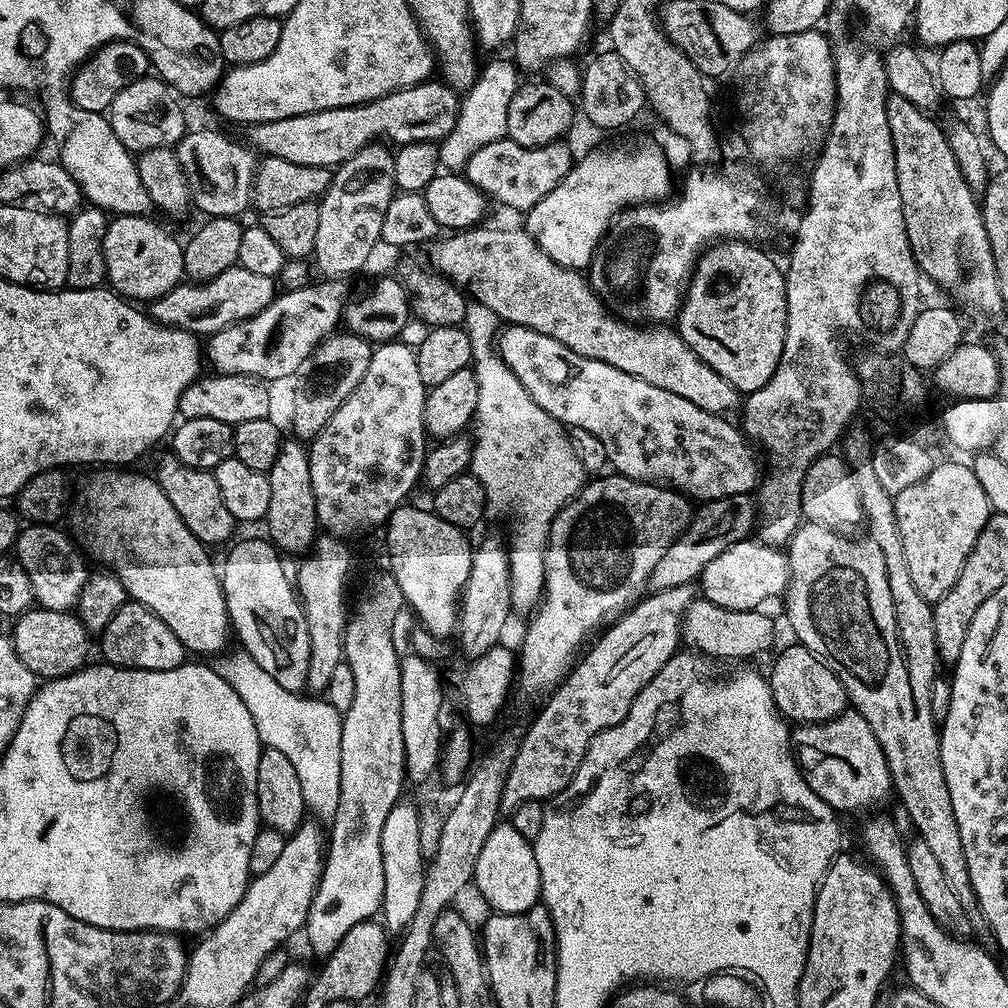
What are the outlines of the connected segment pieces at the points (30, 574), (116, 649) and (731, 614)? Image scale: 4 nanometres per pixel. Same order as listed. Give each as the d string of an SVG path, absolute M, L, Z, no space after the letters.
M51 524L21 527L16 537L14 555L18 562L22 562L26 578L30 578L33 601L46 610L66 612L75 609L82 586L86 586L88 581L90 568L84 565L85 553L79 547L76 549L58 529Z
M126 602L110 618L110 622L99 633L100 652L107 663L113 664L116 668L133 668L134 670L174 670L185 663L186 649L182 642L178 642L178 634L162 622L148 608L135 602Z
M703 598L693 602L680 618L680 639L685 649L719 660L748 660L760 656L772 644L776 628L764 610L726 610Z

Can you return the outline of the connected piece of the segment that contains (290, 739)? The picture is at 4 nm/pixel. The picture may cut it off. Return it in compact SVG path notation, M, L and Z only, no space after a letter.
M243 650L236 652L220 658L217 675L245 703L248 716L254 720L257 741L263 747L281 751L293 763L307 811L311 815L313 812L319 821L331 821L337 812L340 793L343 715L326 698L283 689L251 655Z

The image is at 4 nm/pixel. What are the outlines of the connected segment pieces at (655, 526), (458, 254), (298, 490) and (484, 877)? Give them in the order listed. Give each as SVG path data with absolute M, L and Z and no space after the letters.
M611 475L604 476L601 480L589 479L584 487L565 504L550 526L548 545L544 551L544 595L540 597L536 611L531 613L529 620L532 621L529 622L528 629L524 632L524 641L520 644L520 652L518 648L518 688L521 688L528 696L541 695L540 697L543 697L545 694L551 693L552 689L557 684L561 684L565 676L572 671L572 666L581 655L582 649L601 631L602 626L607 625L613 618L619 617L621 613L631 608L637 600L645 595L648 579L654 566L658 566L658 562L662 562L662 554L666 554L668 547L676 541L677 536L683 532L684 527L692 518L693 505L683 492L677 492L674 488L663 484L653 484L647 480L631 480L629 476Z
M484 227L466 228L463 232L445 235L445 240L437 239L427 249L429 250L427 263L453 284L457 286L468 284L467 291L478 298L479 303L494 310L494 314L501 321L538 330L538 334L546 334L562 342L562 346L574 350L574 354L582 354L586 358L606 362L626 374L634 374L634 378L642 378L642 382L650 382L650 386L658 386L658 390L670 390L670 394L678 394L678 398L686 398L686 402L694 402L694 406L707 412L728 414L735 404L737 407L741 403L742 396L736 387L726 382L722 374L706 366L706 362L702 362L702 358L698 358L698 354L690 350L690 346L680 337L675 327L665 326L660 322L641 326L613 314L577 269L558 266L528 237L527 232L519 227L516 227L517 229Z
M295 438L285 439L278 450L278 458L274 458L274 466L267 473L270 482L270 506L266 517L267 539L281 553L307 553L318 536L314 486L310 482L308 448Z
M510 822L497 823L478 854L478 866L474 877L474 888L484 895L493 913L518 914L537 907L540 900L540 875L538 862L534 858L533 841L522 838Z

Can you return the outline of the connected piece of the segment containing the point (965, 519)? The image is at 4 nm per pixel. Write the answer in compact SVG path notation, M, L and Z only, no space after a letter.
M937 463L922 482L914 482L894 499L898 534L911 581L922 598L929 602L940 600L958 582L958 574L962 574L962 566L974 542L978 542L982 526L986 526L990 515L986 493L967 463Z

